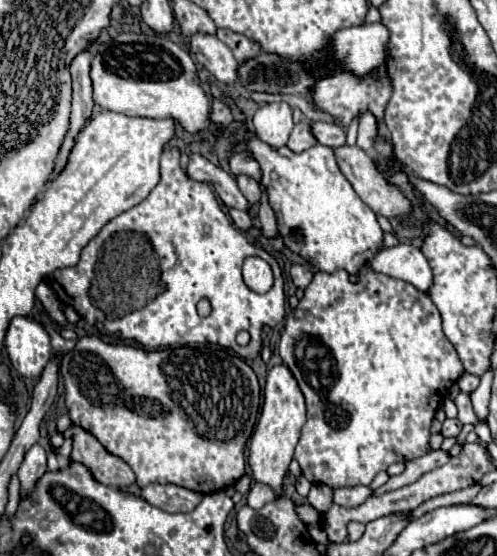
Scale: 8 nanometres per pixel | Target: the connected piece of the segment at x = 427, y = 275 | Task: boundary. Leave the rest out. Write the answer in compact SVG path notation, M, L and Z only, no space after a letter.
M414 245L384 247L368 265L378 273L384 273L388 277L402 279L414 285L422 293L428 293L434 281L432 269L424 253Z

